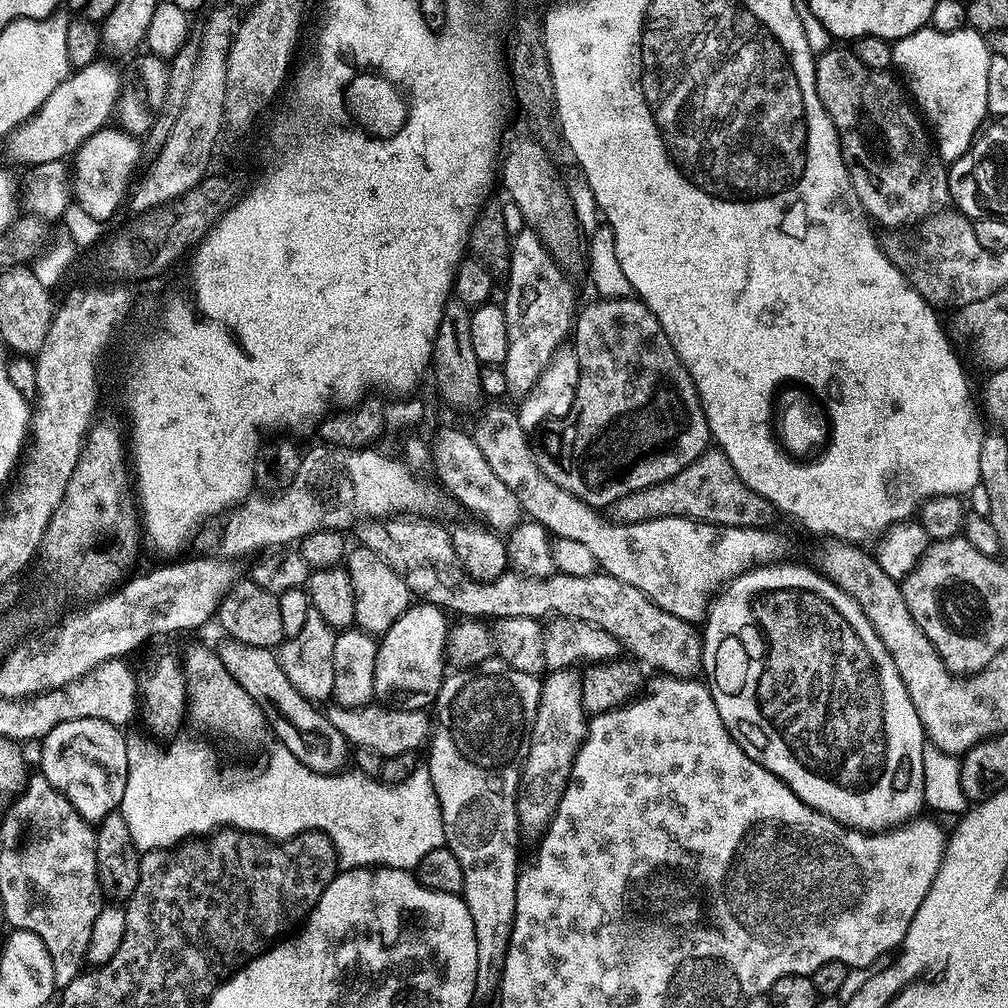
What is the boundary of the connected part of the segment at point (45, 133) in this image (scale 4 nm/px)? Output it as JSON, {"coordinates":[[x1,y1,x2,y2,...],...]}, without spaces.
{"coordinates":[[97,58,84,68,77,68,63,80,42,102,42,106,31,119,22,124,11,135,12,148,20,152,20,158,30,164,54,162,71,157,98,130,102,130,113,119,120,103,122,72,104,58]]}

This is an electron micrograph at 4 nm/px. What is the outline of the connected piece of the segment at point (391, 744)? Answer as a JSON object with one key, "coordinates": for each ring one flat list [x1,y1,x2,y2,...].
{"coordinates":[[335,702,329,704,326,715,330,726,334,726,334,730,338,730,349,745,378,750,378,754,383,756,416,752,420,747,423,749,429,743,434,727,429,713,422,708,397,708,387,702,363,704,357,708,347,708]]}

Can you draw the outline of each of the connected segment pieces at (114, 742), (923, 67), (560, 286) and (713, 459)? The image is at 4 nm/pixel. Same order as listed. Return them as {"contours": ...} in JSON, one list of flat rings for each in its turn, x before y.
{"contours":[[[78,718,78,722,62,722,46,734,40,748,39,771,89,822,98,822,106,814,117,811,126,790,125,733,117,725,98,718]],[[925,26,893,43,892,62,897,69,900,67,899,75,934,137,940,159,951,162,962,158,962,154,966,154,966,150,976,141,978,133,985,127,984,116,989,115,986,102,986,70,990,70,988,44,973,28,967,26,953,32,940,32,937,28]],[[532,226,521,227,510,240,510,251,506,256,508,289,502,299,510,350,502,367,508,396,512,398,529,396,535,390,542,374,565,347,564,339,567,336,569,339,578,315,576,292,550,249,545,237]],[[719,450,703,452,694,462,690,462,690,466,686,466,686,470,674,474,674,478,638,490,614,506,615,519,622,524,637,524,658,518,686,518,699,524,721,524,727,528,767,527,767,511,769,509,762,497,744,485,726,454]]]}

